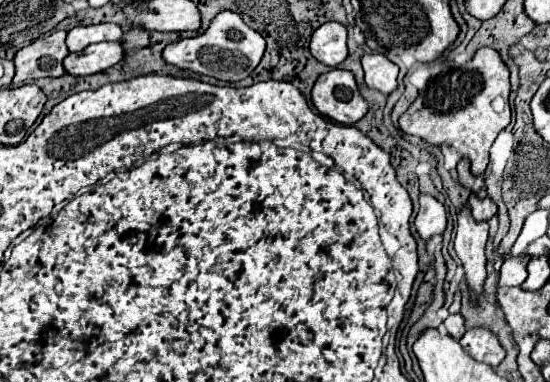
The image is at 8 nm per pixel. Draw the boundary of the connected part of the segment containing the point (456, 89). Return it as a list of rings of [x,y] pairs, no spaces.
[[[481,48],[463,66],[453,66],[433,78],[427,90],[423,90],[411,108],[399,118],[399,124],[405,134],[421,136],[429,144],[449,144],[457,148],[461,156],[471,160],[471,172],[483,174],[489,164],[491,144],[511,122],[509,92],[509,68],[499,52],[493,48]]]

